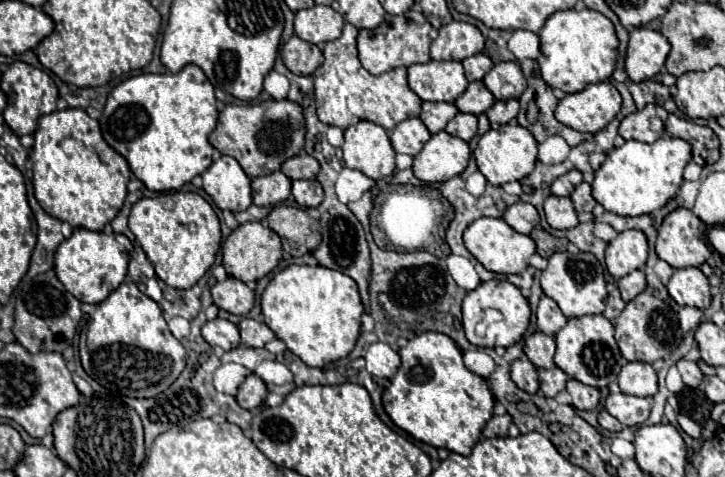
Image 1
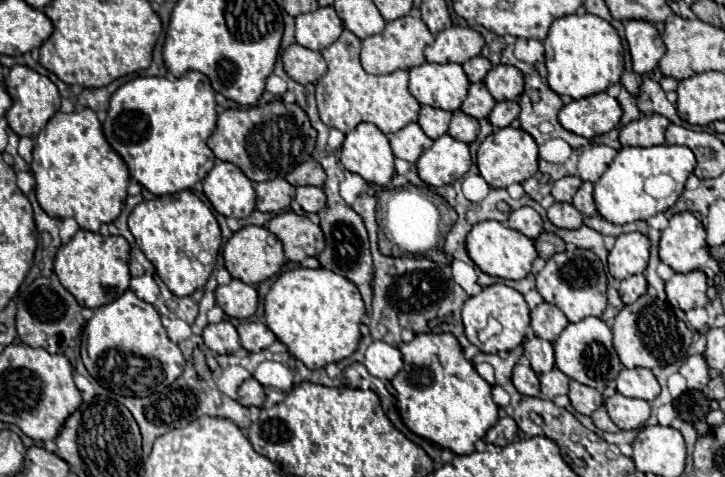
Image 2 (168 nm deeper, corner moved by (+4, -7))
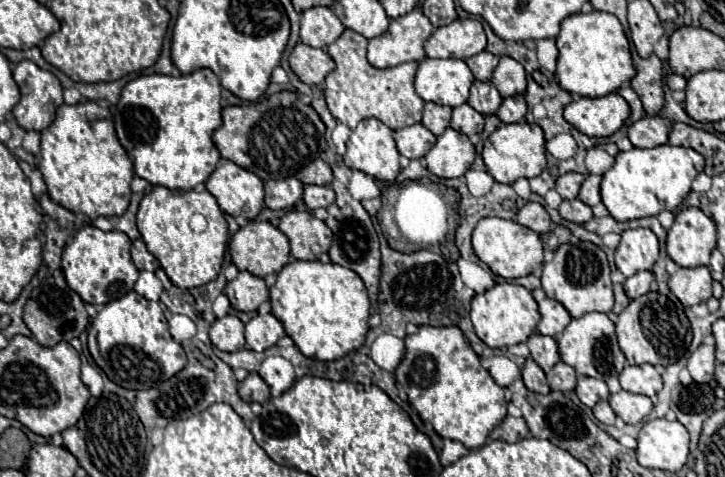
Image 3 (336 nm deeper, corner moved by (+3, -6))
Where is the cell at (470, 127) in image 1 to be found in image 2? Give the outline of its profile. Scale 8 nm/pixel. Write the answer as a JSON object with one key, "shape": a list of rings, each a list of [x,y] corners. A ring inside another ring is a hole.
{"shape":[[[454,110],[452,112],[452,122],[450,122],[450,128],[448,128],[448,134],[452,138],[470,144],[470,142],[476,140],[478,130],[480,130],[480,126],[478,126],[476,118],[464,114],[462,110]]]}

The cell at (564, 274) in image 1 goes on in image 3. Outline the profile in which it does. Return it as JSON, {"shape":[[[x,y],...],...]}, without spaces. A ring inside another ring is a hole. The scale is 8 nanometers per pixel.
{"shape":[[[567,243],[561,245],[555,253],[553,259],[543,265],[543,291],[549,299],[559,301],[571,317],[583,317],[585,313],[599,311],[599,313],[609,313],[613,307],[613,289],[611,289],[611,279],[609,279],[609,263],[605,253],[589,243]]]}

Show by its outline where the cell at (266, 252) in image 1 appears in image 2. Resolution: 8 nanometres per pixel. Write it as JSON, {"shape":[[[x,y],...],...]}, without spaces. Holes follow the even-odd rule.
{"shape":[[[244,226],[242,230],[234,232],[232,238],[224,246],[224,264],[232,278],[240,278],[246,284],[258,284],[276,276],[284,266],[284,250],[282,242],[264,226]]]}

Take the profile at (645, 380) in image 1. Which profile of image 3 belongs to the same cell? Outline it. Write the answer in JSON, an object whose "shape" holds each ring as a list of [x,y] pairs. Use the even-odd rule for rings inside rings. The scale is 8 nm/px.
{"shape":[[[629,365],[629,367],[625,367],[619,375],[619,383],[625,391],[647,395],[647,397],[657,395],[657,391],[661,391],[661,387],[663,387],[661,375],[655,371],[653,365],[633,365],[633,367]]]}

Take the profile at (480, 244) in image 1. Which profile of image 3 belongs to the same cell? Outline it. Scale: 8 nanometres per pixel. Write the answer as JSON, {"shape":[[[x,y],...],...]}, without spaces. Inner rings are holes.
{"shape":[[[485,217],[477,223],[473,229],[473,251],[495,275],[503,279],[525,277],[543,263],[543,245],[539,235],[523,225],[517,225],[515,221],[501,217]]]}

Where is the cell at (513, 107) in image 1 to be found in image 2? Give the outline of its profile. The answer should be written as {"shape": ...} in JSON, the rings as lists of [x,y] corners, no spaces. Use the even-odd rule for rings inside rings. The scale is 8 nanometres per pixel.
{"shape":[[[506,100],[506,102],[498,102],[496,106],[494,106],[494,110],[490,112],[490,116],[488,116],[488,120],[492,122],[492,126],[496,126],[496,128],[506,128],[506,126],[510,126],[516,118],[518,118],[518,114],[520,114],[520,106],[518,106],[518,102],[516,100]]]}

